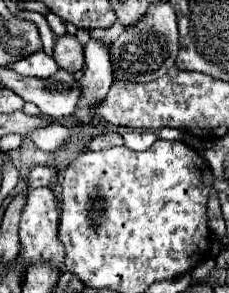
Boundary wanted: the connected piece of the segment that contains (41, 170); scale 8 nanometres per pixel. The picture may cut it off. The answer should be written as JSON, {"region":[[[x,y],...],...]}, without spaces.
{"region":[[[36,166],[28,176],[28,188],[48,186],[54,188],[58,182],[58,170],[54,166]]]}

